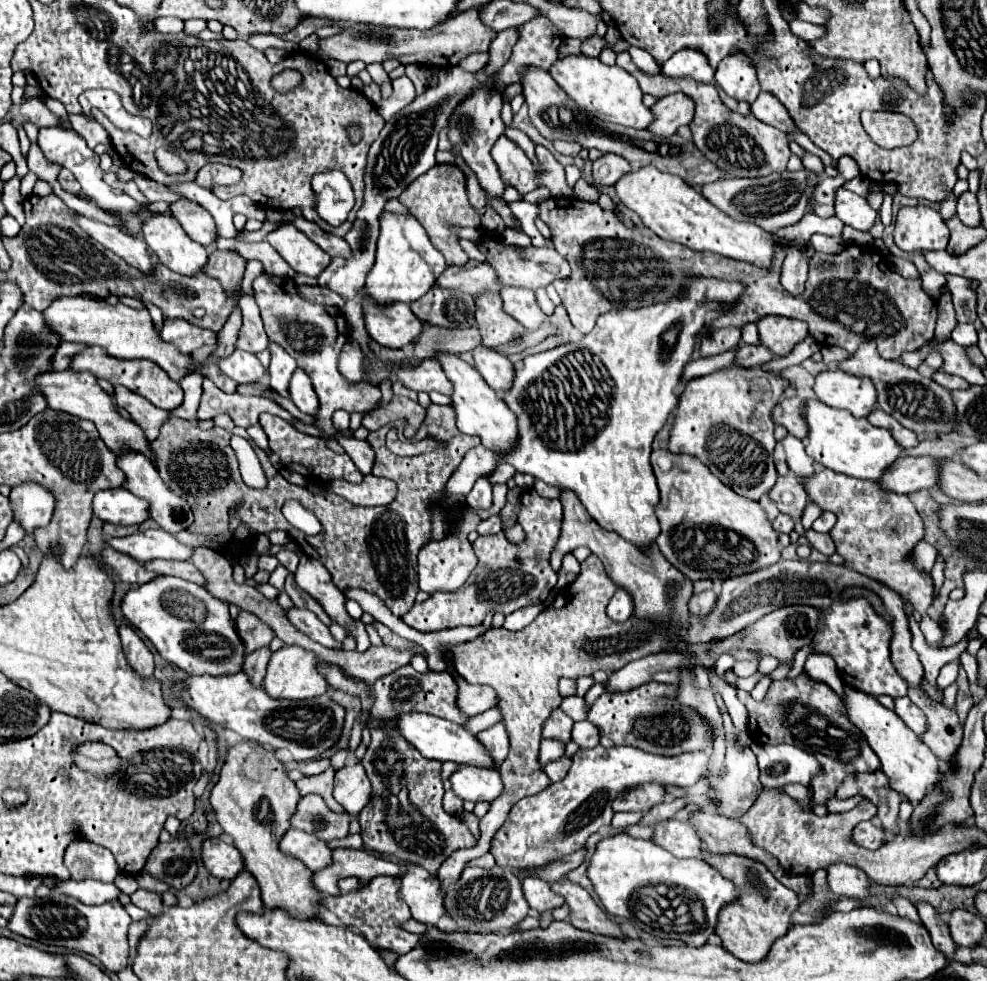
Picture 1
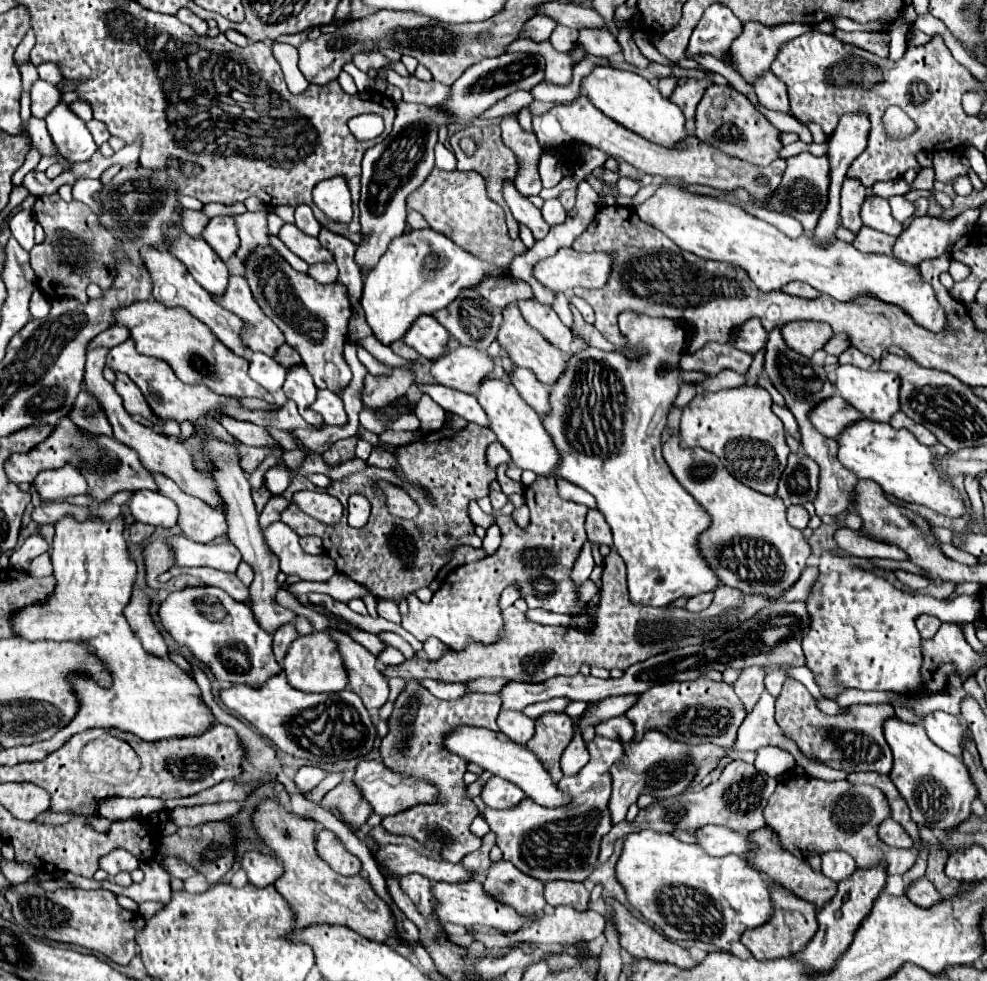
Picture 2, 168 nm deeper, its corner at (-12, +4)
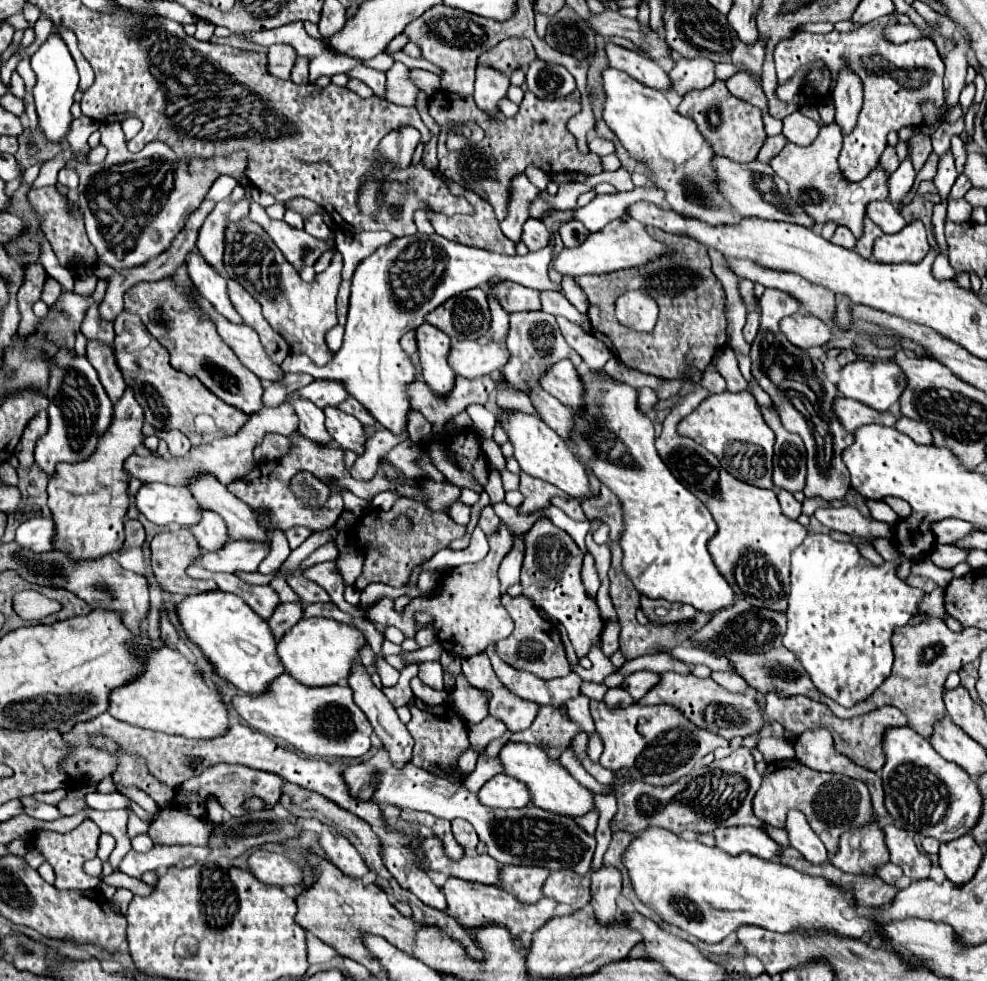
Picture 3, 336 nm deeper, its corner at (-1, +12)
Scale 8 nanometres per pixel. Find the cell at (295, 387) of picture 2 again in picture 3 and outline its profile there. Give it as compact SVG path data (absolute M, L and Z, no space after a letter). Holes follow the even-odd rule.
M289 399L289 403L293 403L293 409L299 417L299 433L319 445L327 445L331 439L325 431L325 415L323 409L319 409L315 403L309 403L307 399Z

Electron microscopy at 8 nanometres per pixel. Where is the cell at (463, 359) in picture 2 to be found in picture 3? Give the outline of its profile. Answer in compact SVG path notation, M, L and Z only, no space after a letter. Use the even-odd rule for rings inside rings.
M451 341L447 359L455 375L475 379L493 371L501 371L509 359L509 351L505 343L479 345L477 341Z

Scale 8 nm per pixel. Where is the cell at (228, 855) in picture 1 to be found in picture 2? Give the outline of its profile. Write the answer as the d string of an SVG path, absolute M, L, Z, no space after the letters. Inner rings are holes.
M246 853L242 857L242 869L248 873L248 881L256 887L274 885L284 873L282 865L274 857L262 853Z

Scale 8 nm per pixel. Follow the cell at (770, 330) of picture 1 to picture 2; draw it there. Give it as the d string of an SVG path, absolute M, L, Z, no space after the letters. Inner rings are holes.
M788 323L782 327L784 341L796 353L812 357L832 339L832 327L824 323Z

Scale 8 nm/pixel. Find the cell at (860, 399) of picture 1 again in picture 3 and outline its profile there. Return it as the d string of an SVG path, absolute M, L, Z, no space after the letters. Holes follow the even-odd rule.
M857 359L853 363L847 363L845 367L841 367L839 383L837 383L837 389L843 397L865 403L877 411L887 411L899 399L899 395L903 393L903 387L905 387L905 377L903 377L901 369L889 359L885 359L885 361Z

